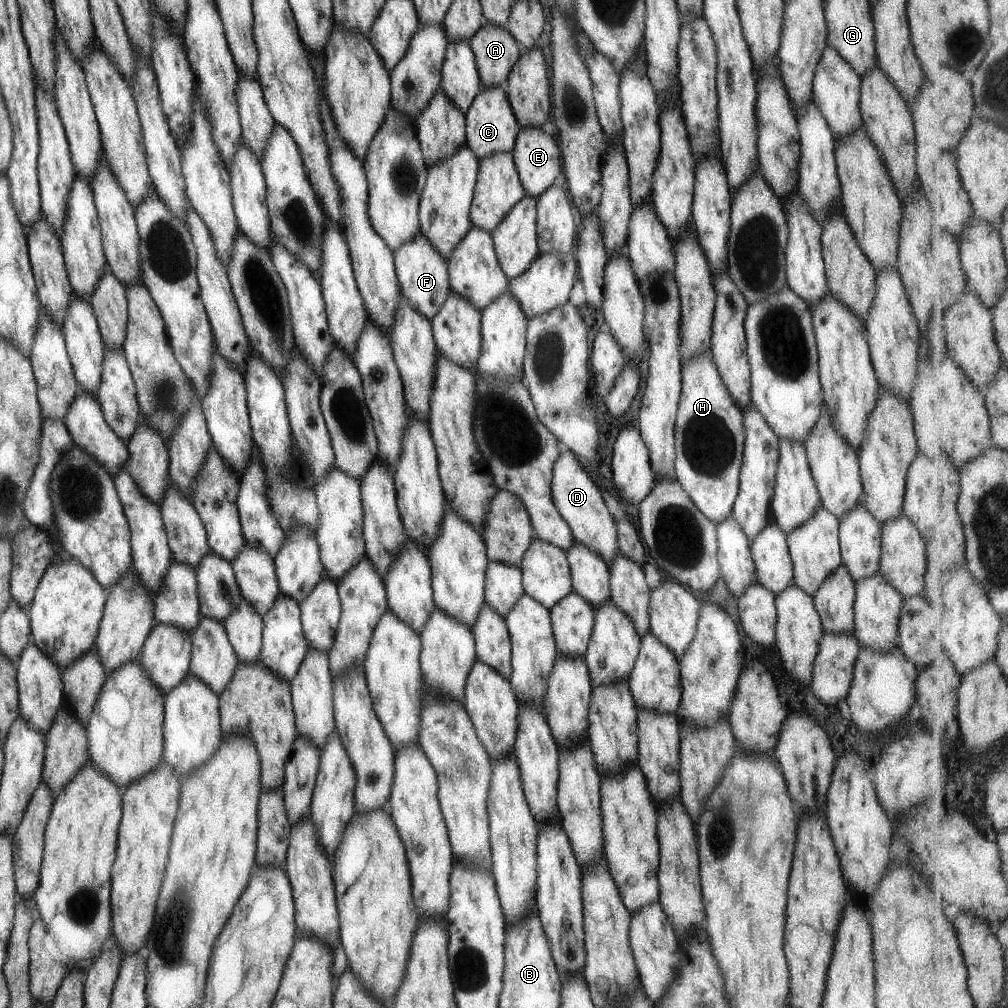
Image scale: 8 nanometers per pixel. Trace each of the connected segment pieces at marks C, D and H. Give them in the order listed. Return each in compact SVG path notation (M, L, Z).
M502 82L491 88L481 87L471 106L464 114L465 145L478 159L492 154L505 154L512 152L514 140L519 134L520 126L517 124L511 105L508 104L506 93L507 83Z
M562 447L557 460L553 462L551 474L550 496L553 506L567 523L573 539L591 548L591 552L597 552L609 568L615 552L619 552L617 538L615 538L617 532L615 532L614 519L609 515L598 487L585 472L576 455Z
M711 350L701 352L699 356L691 356L691 360L683 362L680 366L681 392L677 403L676 417L673 429L675 460L673 470L675 478L681 488L687 492L695 508L710 520L717 524L725 520L732 511L736 492L738 491L738 474L743 458L744 432L742 416L731 396L727 396L727 388L723 386L719 372L711 360Z

